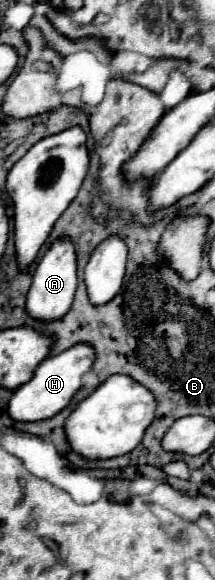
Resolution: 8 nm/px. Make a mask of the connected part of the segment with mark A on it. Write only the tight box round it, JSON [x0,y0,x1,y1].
[25,238,77,322]

